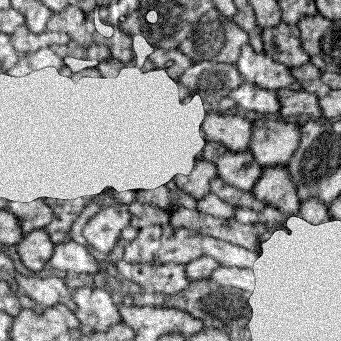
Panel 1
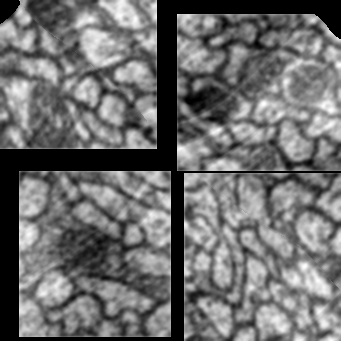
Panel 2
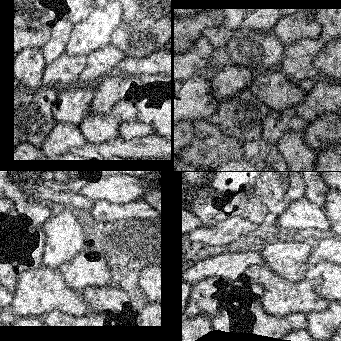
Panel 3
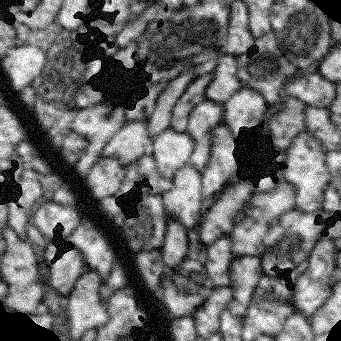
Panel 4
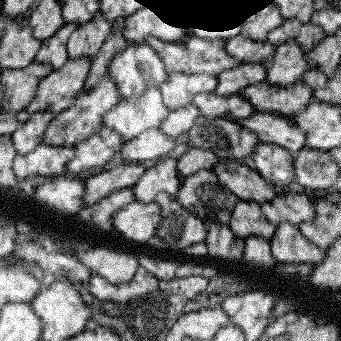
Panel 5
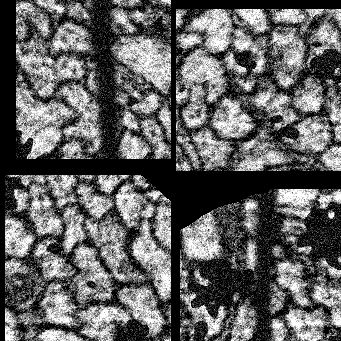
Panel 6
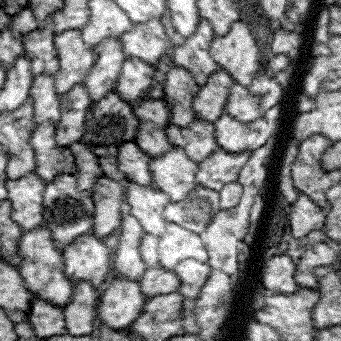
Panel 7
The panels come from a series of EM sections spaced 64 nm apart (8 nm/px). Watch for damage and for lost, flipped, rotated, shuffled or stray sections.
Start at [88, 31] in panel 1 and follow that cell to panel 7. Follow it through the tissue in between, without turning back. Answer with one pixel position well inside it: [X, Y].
[40, 44]

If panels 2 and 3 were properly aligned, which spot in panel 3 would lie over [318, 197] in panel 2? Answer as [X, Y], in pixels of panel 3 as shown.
[322, 40]

